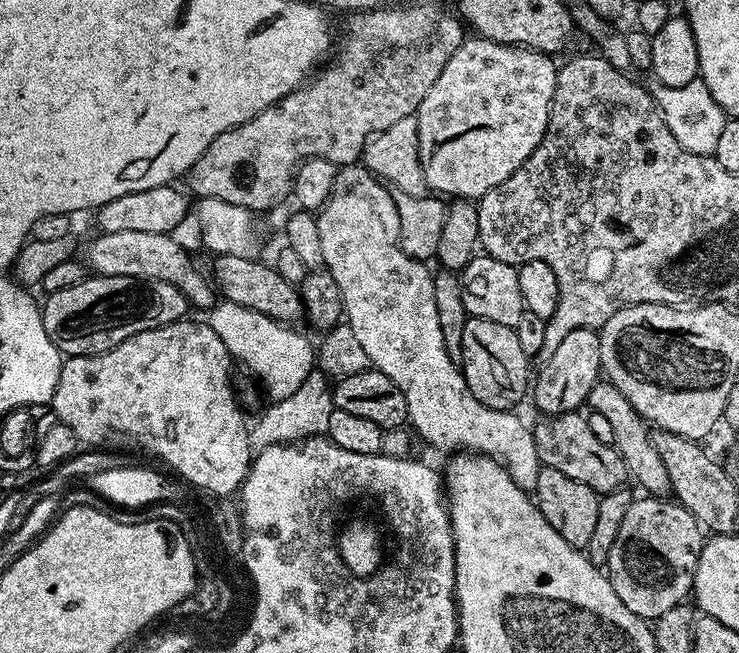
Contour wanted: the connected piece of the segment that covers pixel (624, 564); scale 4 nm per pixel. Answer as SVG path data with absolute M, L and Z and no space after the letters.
M668 498L643 499L633 499L626 518L622 518L618 538L614 538L614 546L610 546L606 557L606 575L614 586L614 594L622 598L625 606L641 619L652 622L689 599L706 536L680 503Z

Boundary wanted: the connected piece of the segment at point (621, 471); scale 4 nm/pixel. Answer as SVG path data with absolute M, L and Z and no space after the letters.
M579 411L564 412L560 416L540 418L532 428L532 437L540 455L541 465L545 468L562 470L566 478L574 478L597 494L615 492L621 487L623 480L629 479L626 466L618 454L618 450L611 444L598 442L590 430L587 419Z

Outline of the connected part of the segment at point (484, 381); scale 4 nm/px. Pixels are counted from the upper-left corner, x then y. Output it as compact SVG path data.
M469 316L462 330L460 360L466 386L470 386L474 398L478 398L478 402L482 402L487 408L507 412L515 409L515 404L523 396L525 399L530 388L530 358L522 350L515 328L502 326L502 322L490 322L490 318Z

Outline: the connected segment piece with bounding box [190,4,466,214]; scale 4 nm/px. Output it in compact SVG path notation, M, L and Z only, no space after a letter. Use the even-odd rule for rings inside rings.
M412 4L409 8L404 9L392 9L387 8L387 6L381 6L371 12L361 12L353 15L349 20L352 21L349 22L348 29L344 32L344 41L342 41L341 44L339 41L338 51L335 53L335 56L337 55L336 64L330 65L324 73L321 71L315 79L297 88L295 92L283 96L277 104L268 108L262 114L258 114L252 120L247 120L245 124L239 124L236 128L231 128L230 131L224 132L218 138L214 138L214 142L211 146L196 159L196 164L190 169L190 177L192 176L192 184L194 187L205 188L205 190L208 191L205 193L207 193L209 197L225 200L234 206L242 206L253 214L268 212L271 208L278 207L284 199L289 199L289 197L292 196L294 173L301 160L307 160L309 156L324 156L331 164L337 166L355 164L357 163L358 157L363 153L365 143L369 138L375 136L376 133L382 130L386 130L390 126L394 126L394 122L413 115L416 109L419 108L422 98L426 98L426 94L430 94L430 88L438 82L438 76L442 74L446 62L450 62L454 50L460 48L466 36L459 15L452 13L451 16L446 9L439 8L436 4Z

